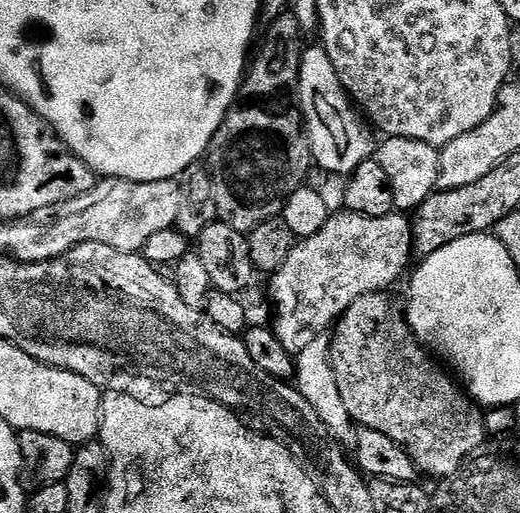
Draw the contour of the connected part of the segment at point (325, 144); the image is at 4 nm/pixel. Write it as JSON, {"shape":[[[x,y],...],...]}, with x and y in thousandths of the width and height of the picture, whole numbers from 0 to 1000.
{"shape":[[[592,88],[585,96],[575,127],[571,207],[583,212],[579,230],[587,240],[587,259],[598,281],[598,304],[608,326],[617,324],[631,341],[671,343],[696,316],[715,306],[717,277],[713,285],[708,248],[687,220],[667,173],[640,133],[640,117],[633,117],[619,88]]]}

